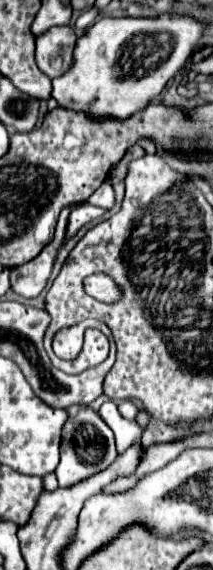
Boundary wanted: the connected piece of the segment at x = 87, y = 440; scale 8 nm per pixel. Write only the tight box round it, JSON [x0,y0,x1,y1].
[56,406,116,488]

